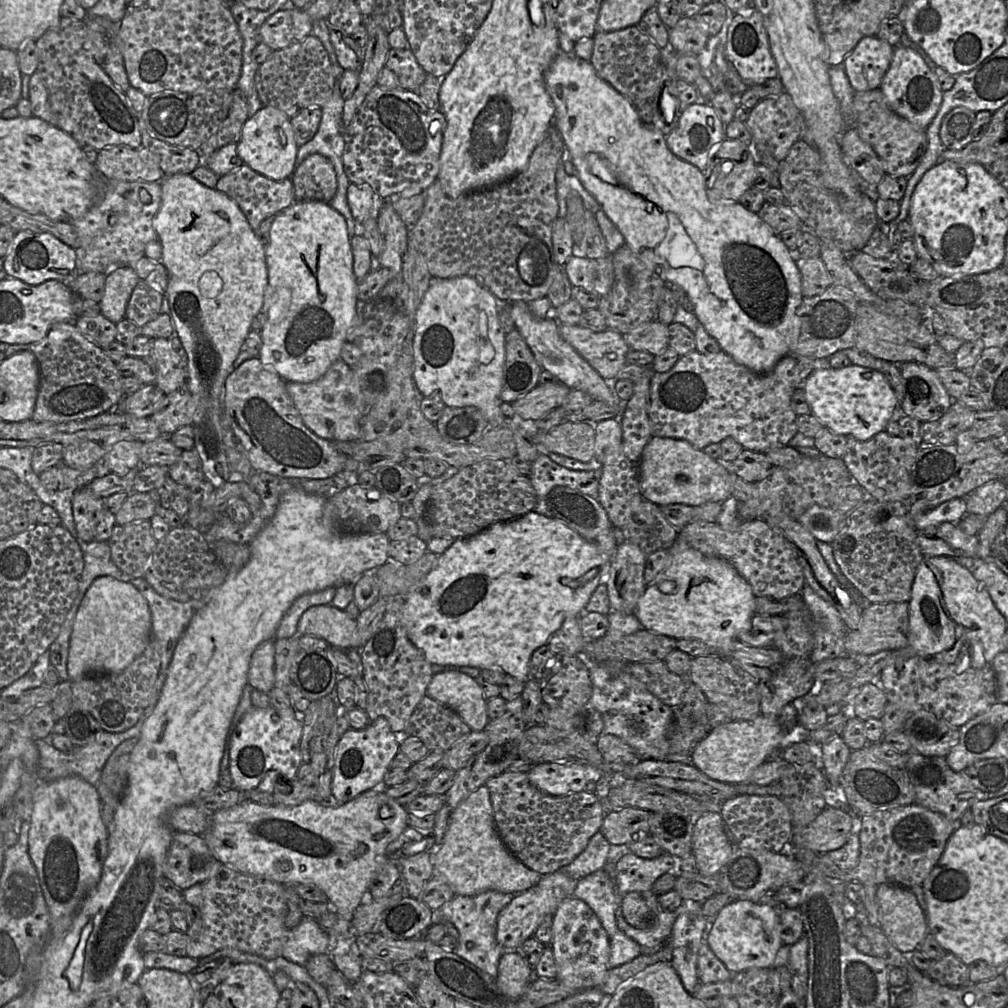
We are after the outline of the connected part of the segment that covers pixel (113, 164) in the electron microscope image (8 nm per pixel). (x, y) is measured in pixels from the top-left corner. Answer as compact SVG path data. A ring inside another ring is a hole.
M143 146L106 147L98 151L94 165L98 173L109 180L154 182L165 177L155 156Z

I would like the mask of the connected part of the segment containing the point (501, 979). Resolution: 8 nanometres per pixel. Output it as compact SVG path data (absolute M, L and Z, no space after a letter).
M517 952L501 956L495 981L499 990L508 998L522 996L536 978L533 968Z

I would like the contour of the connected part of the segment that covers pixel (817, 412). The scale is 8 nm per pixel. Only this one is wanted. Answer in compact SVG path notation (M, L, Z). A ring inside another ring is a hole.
M850 363L848 366L833 369L814 370L803 382L802 387L806 400L811 408L811 414L815 416L823 426L832 432L852 436L857 440L866 441L881 431L885 431L889 421L898 415L899 399L891 388L885 376L876 369L866 368Z

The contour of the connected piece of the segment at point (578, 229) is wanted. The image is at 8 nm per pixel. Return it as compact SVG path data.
M577 192L568 195L566 208L565 219L572 232L573 246L580 246L581 251L589 259L602 259L610 256L595 214L584 207Z

